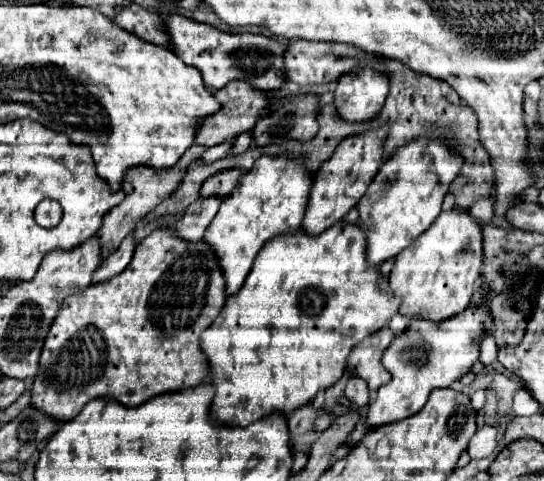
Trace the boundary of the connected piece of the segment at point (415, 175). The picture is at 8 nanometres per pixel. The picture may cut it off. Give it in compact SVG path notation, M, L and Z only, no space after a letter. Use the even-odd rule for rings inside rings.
M418 139L398 149L382 163L374 181L358 201L358 223L366 233L366 259L370 265L382 265L406 249L424 233L442 211L444 195L462 167L462 159L448 149L442 139Z

